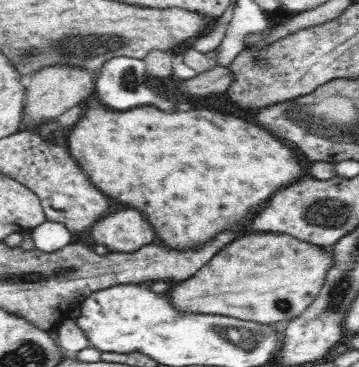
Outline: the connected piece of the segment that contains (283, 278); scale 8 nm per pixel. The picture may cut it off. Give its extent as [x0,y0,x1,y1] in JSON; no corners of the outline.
[166,230,335,324]

